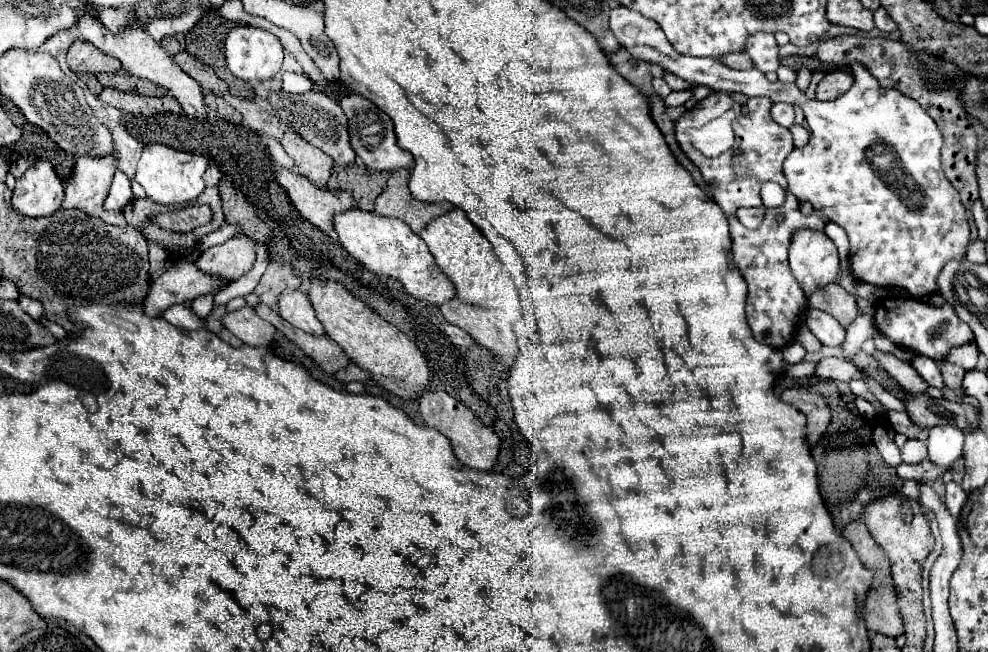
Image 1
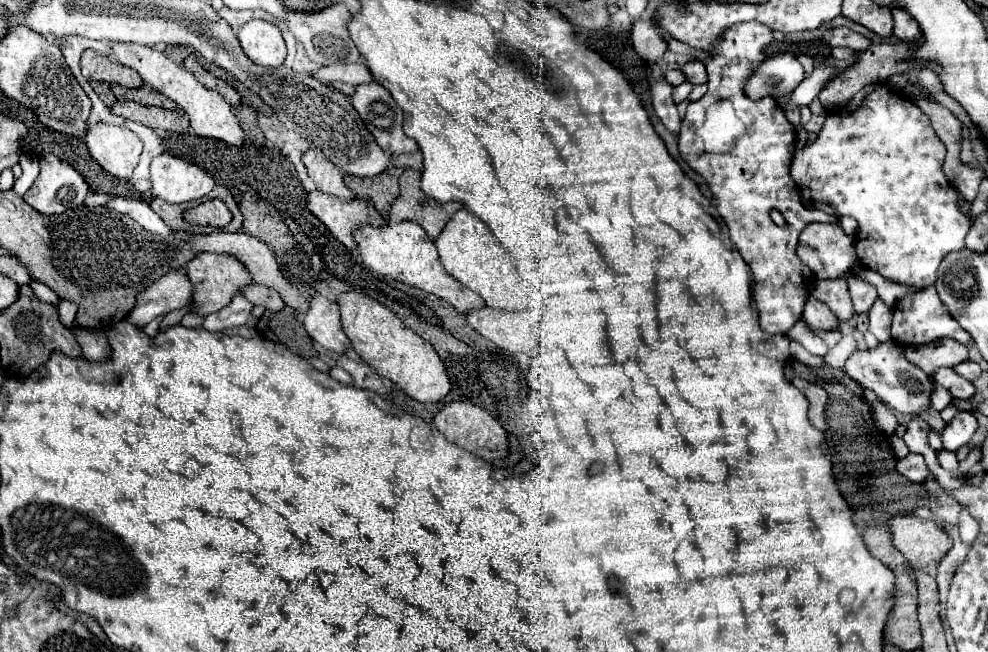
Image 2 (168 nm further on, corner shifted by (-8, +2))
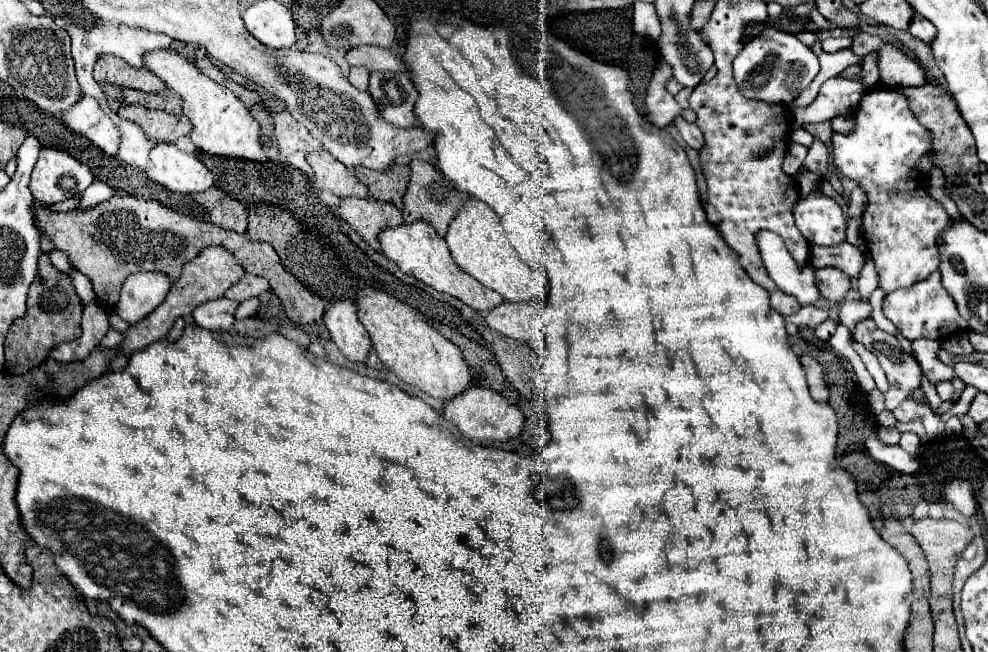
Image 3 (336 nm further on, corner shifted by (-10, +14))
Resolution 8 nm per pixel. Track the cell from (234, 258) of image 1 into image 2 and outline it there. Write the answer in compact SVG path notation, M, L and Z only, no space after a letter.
M202 253L200 257L194 257L186 267L186 275L192 283L192 313L196 315L210 315L222 309L232 301L240 289L252 283L252 277L248 277L248 271L244 271L244 265L240 265L234 257L228 255L214 255L214 253Z

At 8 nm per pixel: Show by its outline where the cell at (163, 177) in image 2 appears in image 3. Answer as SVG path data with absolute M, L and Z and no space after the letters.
M158 143L150 151L150 161L152 161L152 165L148 169L148 177L152 181L164 185L170 191L176 191L176 193L198 193L198 191L206 191L214 183L212 171L204 163L200 163L196 155L184 153L174 143Z

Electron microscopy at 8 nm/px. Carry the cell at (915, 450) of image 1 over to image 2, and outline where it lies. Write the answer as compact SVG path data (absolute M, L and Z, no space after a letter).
M914 415L908 425L906 425L906 433L904 433L904 443L908 445L910 451L914 453L920 453L924 459L926 459L926 465L930 471L936 471L938 469L938 463L936 463L936 453L928 447L928 433L930 433L930 425L920 417L920 415Z

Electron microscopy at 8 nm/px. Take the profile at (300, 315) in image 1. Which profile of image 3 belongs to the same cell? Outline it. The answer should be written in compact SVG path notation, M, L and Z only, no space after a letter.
M332 299L324 311L324 327L330 333L330 339L338 345L342 355L350 361L364 363L372 347L370 337L362 323L356 317L356 305L342 299Z

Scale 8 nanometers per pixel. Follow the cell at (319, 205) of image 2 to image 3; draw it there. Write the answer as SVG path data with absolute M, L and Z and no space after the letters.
M344 197L340 199L338 213L344 223L366 243L370 243L376 251L378 247L378 233L384 227L396 227L402 223L402 213L390 203L376 201L376 199L358 199L358 197Z

